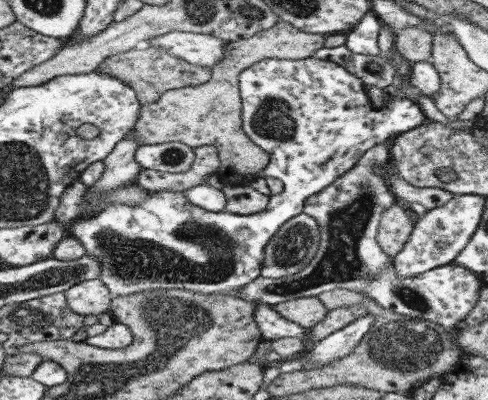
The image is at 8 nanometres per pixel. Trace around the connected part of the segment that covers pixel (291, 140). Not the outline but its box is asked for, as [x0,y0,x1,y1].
[67,56,427,298]

